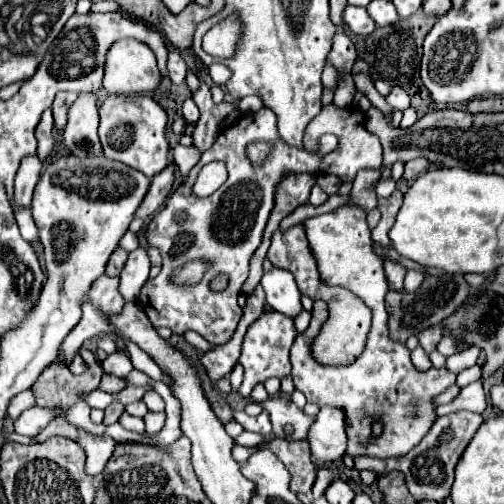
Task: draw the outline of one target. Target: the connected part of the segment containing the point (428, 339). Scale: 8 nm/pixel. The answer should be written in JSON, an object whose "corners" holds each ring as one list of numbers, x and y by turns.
{"corners":[[436,325,436,327,428,327,424,329,420,335,418,335,418,341,420,341,420,347,426,351,426,355,430,355,434,351,434,347,438,345,442,337,442,325]]}

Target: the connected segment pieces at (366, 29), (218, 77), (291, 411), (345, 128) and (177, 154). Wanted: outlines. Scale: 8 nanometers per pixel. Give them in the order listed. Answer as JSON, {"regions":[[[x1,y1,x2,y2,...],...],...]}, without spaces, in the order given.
{"regions":[[[348,5,344,9,344,15,342,15,346,27,356,33,356,35,370,35,376,27,376,23,370,19,370,15,366,13,364,7,354,7,354,5]],[[212,63,212,65,208,67,208,71,210,71,212,81,214,81,216,85,220,85,220,87,224,87,224,85,230,81,230,69,228,69,226,65,222,65,222,63]],[[270,397,268,401,262,403,262,407,270,413,272,431,276,437,284,437,284,431,282,431,284,425,292,425,294,435,286,439,294,439,294,441,308,439,308,431,316,421,316,417,306,415,300,407,296,407,290,399,284,399,284,397]],[[326,105,322,107,320,115,316,119,312,119,312,123,308,125,306,129,306,135,304,135,304,149,312,149,316,147,318,143,318,137,324,135,324,133,332,133,338,137,338,147,328,153,324,157,324,163,320,165,320,173,332,173,332,175,338,175,342,181,352,181,354,175,360,171,360,169,366,169,366,167,380,167,382,165,382,145,380,141,370,135,366,129,364,129,364,115,360,113,350,113,346,109,336,109,334,105]],[[178,144,171,153,172,160,177,164,181,172,182,182,185,182,190,169,200,160,202,152,198,151,194,146,186,147]]]}

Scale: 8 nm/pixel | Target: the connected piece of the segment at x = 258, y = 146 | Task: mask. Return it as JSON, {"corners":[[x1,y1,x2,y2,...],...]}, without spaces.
{"corners":[[258,141,251,143,247,148,247,155,254,165,261,165,263,161,266,161,264,157,268,155,270,151,270,145,266,145,264,141]]}

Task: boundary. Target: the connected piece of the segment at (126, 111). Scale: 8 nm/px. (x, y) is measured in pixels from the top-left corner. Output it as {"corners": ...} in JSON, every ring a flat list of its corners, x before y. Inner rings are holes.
{"corners":[[110,95,102,105,100,105,100,127,98,135,102,141,102,151,108,159,122,161,132,169,138,169,146,177,158,175,166,165,168,165,168,141,164,137,166,131,166,111,148,95]]}

